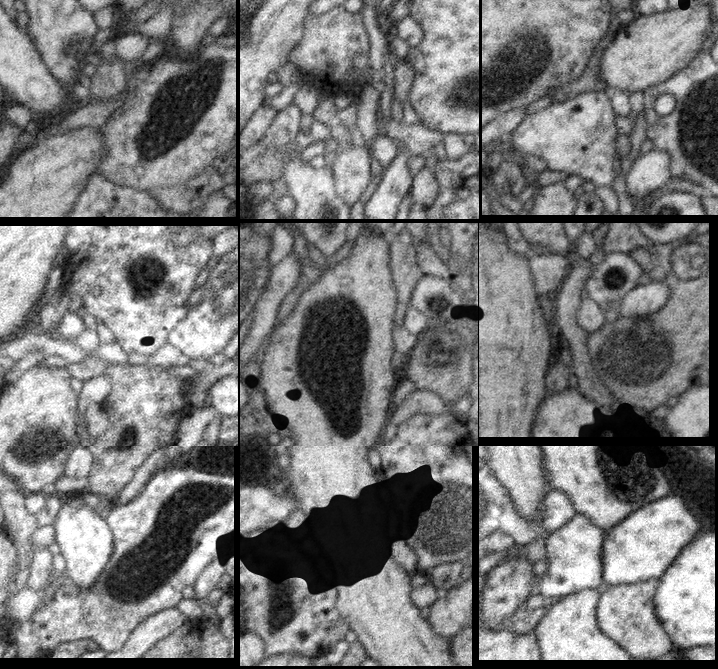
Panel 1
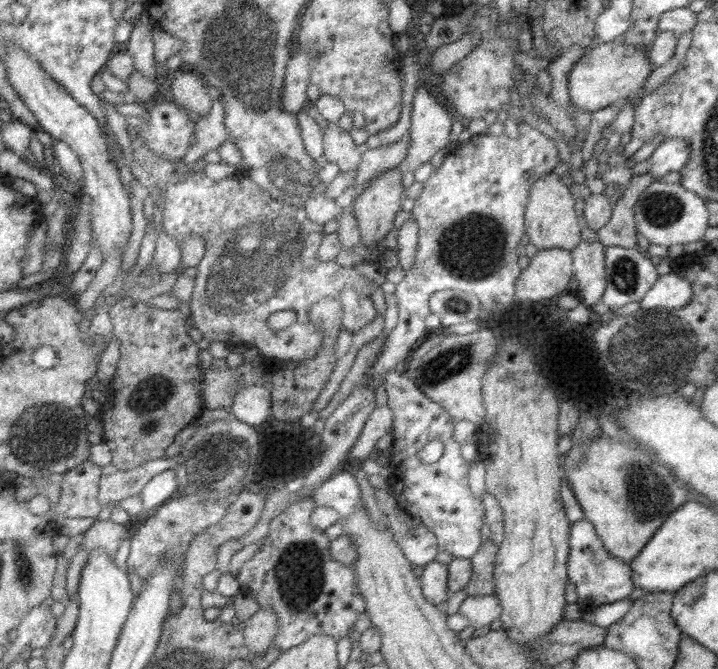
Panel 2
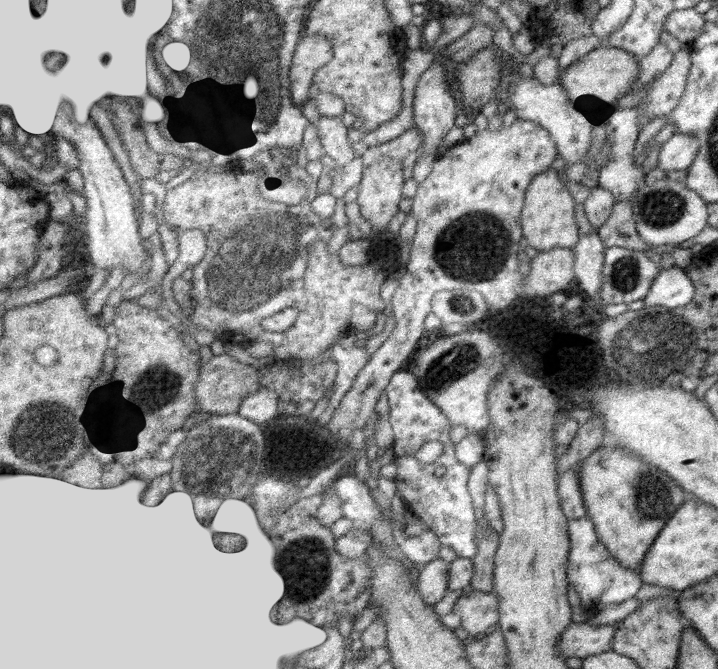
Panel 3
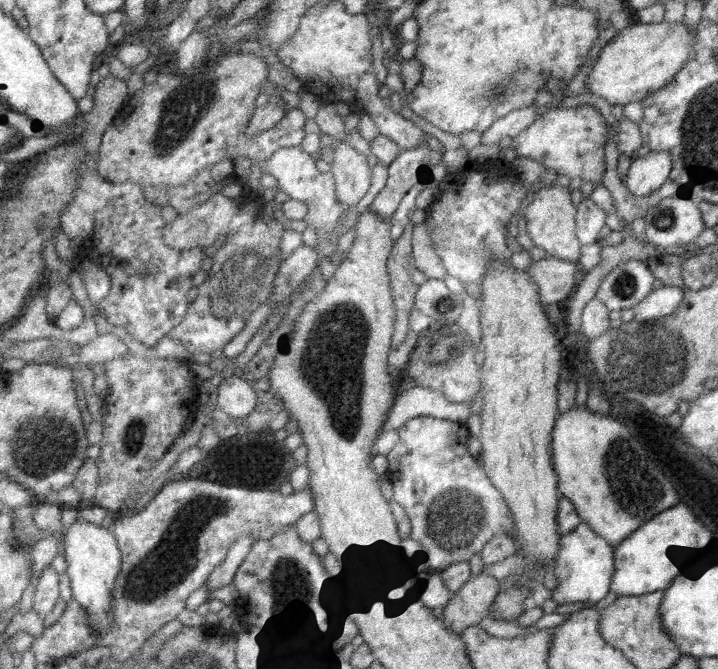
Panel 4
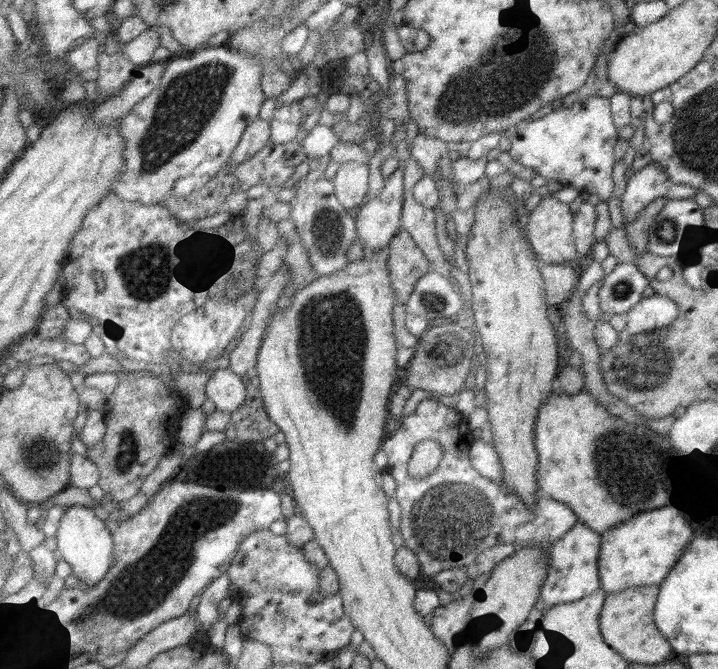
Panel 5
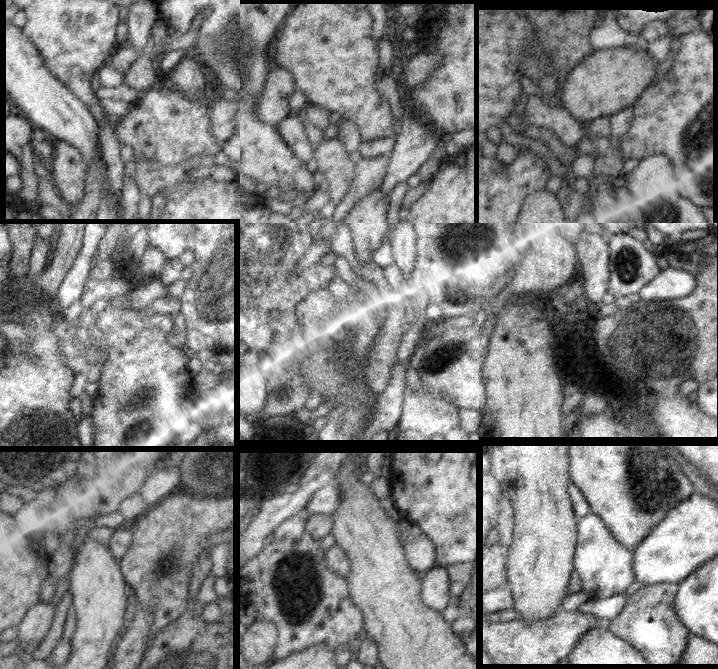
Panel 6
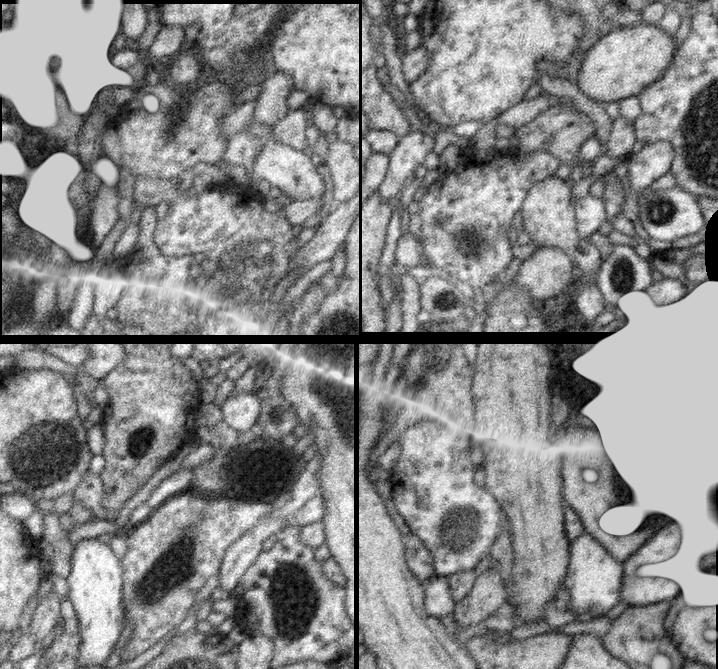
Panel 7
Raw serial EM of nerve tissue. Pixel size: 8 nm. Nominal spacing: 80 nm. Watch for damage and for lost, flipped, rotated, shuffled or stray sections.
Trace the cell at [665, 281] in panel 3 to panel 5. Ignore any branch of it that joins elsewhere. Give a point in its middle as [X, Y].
[653, 312]

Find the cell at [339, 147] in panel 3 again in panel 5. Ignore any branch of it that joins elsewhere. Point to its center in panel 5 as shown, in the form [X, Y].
[350, 185]

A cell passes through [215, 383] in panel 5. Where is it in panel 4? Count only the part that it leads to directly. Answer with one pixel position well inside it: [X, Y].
[234, 396]

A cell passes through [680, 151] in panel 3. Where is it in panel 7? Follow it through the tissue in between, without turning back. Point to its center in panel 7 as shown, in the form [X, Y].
[654, 160]

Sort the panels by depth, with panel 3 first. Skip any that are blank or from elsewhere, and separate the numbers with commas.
3, 2, 6, 7, 4, 1, 5

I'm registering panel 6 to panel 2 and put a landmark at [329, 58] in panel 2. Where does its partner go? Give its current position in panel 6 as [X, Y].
[319, 64]

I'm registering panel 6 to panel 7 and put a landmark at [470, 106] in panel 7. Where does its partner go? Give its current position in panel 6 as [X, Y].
[463, 117]

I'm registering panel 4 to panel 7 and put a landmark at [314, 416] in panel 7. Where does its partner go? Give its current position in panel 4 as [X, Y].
[314, 405]

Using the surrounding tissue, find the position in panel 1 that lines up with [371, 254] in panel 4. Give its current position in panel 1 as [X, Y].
[370, 254]

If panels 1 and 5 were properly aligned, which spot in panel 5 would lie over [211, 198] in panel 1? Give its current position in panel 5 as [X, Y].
[215, 204]

